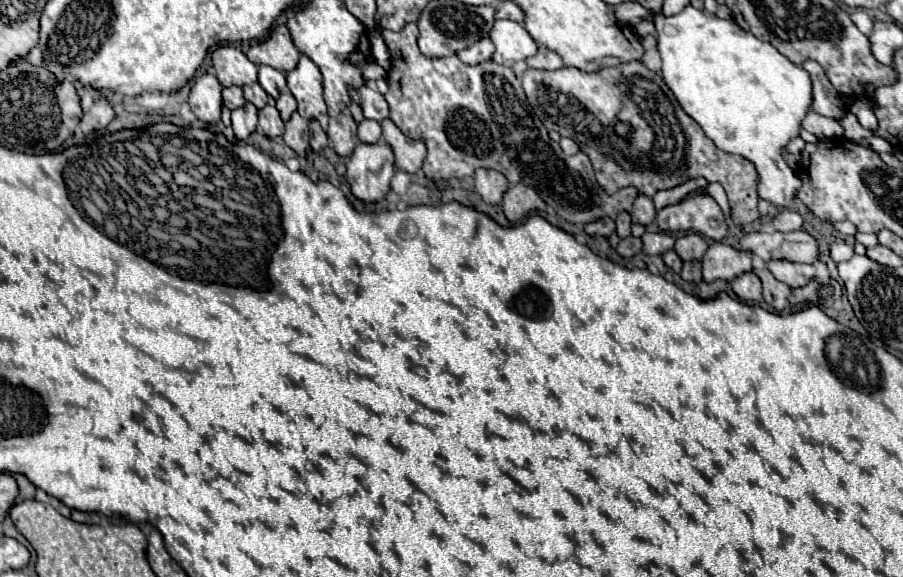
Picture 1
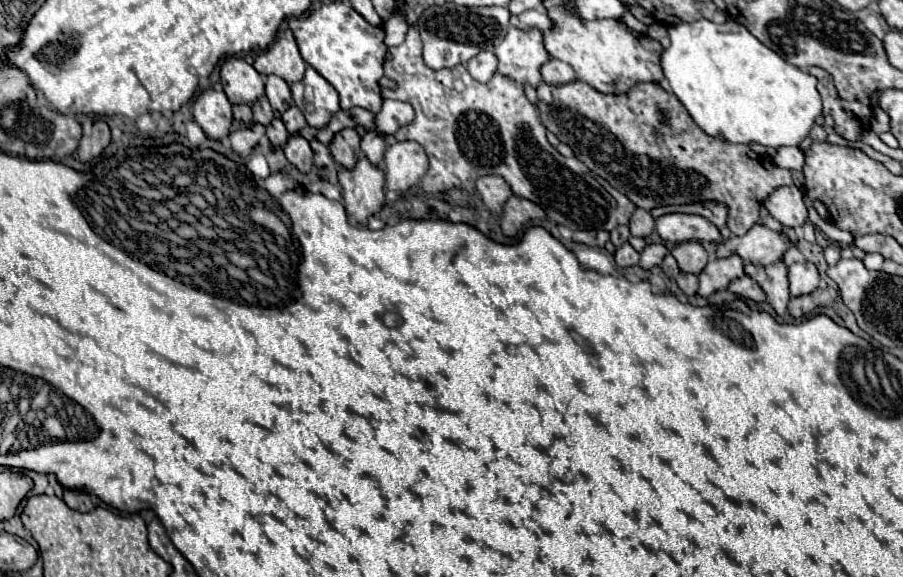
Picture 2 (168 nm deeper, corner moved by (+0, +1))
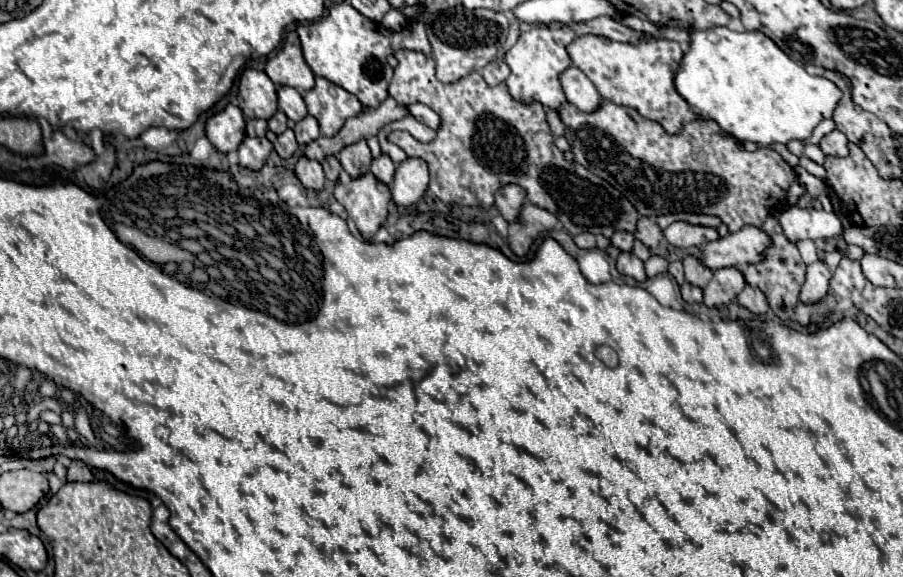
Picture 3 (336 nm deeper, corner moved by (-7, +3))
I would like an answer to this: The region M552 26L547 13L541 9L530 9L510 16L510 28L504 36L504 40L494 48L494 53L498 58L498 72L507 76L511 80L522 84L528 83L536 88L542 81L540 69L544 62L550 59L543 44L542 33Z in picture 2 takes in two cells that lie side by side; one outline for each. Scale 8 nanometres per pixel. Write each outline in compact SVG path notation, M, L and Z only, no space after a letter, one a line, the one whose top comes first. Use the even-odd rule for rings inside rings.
M530 9L510 16L510 25L520 29L536 29L544 33L552 26L547 13L541 9Z
M510 25L504 40L494 48L498 72L511 80L536 88L542 81L540 69L550 59L543 44L542 32Z

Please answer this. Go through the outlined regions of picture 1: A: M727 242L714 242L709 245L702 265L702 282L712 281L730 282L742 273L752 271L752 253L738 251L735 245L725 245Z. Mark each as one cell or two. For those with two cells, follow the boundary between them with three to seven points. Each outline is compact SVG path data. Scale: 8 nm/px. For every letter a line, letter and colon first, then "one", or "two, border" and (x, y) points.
A: one

